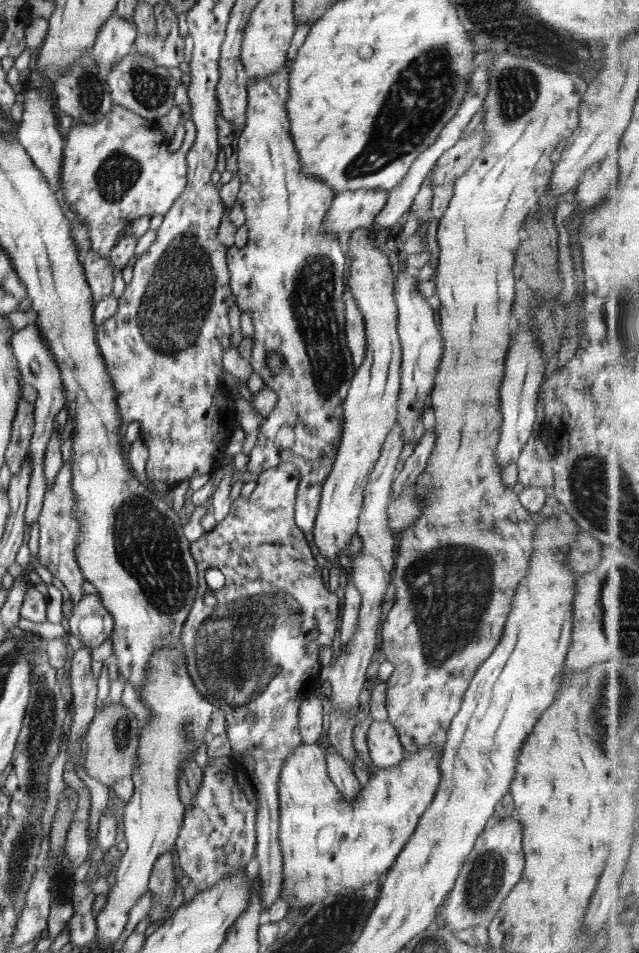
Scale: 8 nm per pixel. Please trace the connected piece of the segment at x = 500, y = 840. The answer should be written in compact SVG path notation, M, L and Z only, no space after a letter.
M515 816L504 825L484 829L444 902L442 916L446 929L459 932L492 921L498 915L504 898L518 884L525 864L522 826Z

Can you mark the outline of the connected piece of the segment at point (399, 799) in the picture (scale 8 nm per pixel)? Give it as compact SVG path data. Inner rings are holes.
M306 744L298 746L290 756L286 756L286 760L282 762L280 766L279 777L279 844L281 845L281 854L283 857L283 872L284 872L284 885L282 885L281 897L288 902L289 912L290 909L309 909L314 904L321 903L326 896L330 894L338 894L345 889L360 890L362 886L370 884L370 882L381 881L384 875L389 871L390 866L394 864L396 858L400 855L402 848L406 845L406 842L410 839L410 836L414 833L416 826L420 818L423 817L424 812L428 809L428 806L433 802L436 795L439 783L441 782L440 773L440 760L443 752L438 752L436 746L428 744L428 746L422 746L418 752L412 754L405 754L405 757L400 763L387 769L378 768L370 777L366 787L353 798L353 800L345 800L343 795L337 790L337 787L332 783L327 771L327 760L325 759L325 751L323 751L318 744Z

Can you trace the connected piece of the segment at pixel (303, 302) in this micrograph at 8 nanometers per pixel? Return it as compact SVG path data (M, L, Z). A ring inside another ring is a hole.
M285 66L276 73L266 75L266 77L262 77L262 79L256 79L256 81L249 81L247 84L246 122L238 140L237 173L240 175L240 189L237 194L237 200L242 204L242 208L244 208L245 224L248 229L248 242L246 246L242 248L232 246L227 249L227 267L230 272L230 288L235 297L235 304L238 305L242 313L249 313L253 321L254 335L252 338L254 346L249 364L254 373L262 377L265 386L270 387L278 394L278 403L276 403L276 406L272 409L269 419L263 420L260 424L258 441L254 448L252 448L252 451L249 452L250 459L242 471L255 472L259 475L261 472L274 468L274 464L295 464L296 467L298 467L300 482L296 493L294 518L301 532L307 534L314 530L317 510L319 509L321 501L322 486L324 486L324 482L326 478L328 478L330 470L332 470L332 466L335 463L334 458L336 458L343 432L344 399L347 397L347 390L357 369L354 367L345 336L345 304L342 298L347 289L346 284L344 284L344 275L347 266L346 255L340 249L340 242L336 236L324 232L324 228L322 228L322 223L324 223L322 219L326 217L326 213L328 213L328 209L330 209L330 205L332 204L332 199L336 194L326 182L320 182L320 180L316 180L314 176L306 176L304 172L300 172L302 164L300 164L298 152L296 148L294 148L294 140L292 134L290 134L290 118L288 118L288 110L286 110L286 100L289 96L288 89L290 89L289 71L288 67ZM268 352L276 352L276 354L279 354L283 359L283 366L281 366L279 372L273 372L273 370L267 366Z

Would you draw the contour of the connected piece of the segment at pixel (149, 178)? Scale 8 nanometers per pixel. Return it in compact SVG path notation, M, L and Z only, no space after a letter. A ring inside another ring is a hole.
M113 105L110 112L100 122L73 122L69 132L64 136L66 147L63 150L62 161L62 192L64 202L74 208L74 213L88 226L90 232L90 249L107 255L116 246L120 238L120 230L124 230L132 220L140 216L165 214L182 194L188 183L188 168L186 155L196 138L196 126L192 118L184 120L185 137L180 149L170 152L169 139L162 134L156 124L144 120L136 112L124 106Z

